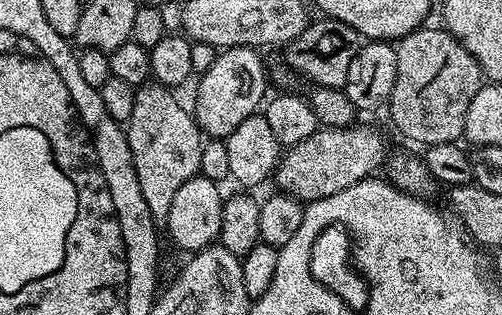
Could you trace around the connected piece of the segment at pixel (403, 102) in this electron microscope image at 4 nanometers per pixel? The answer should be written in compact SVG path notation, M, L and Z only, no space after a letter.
M420 27L399 38L395 45L397 55L397 83L389 102L391 121L403 137L416 141L419 147L437 143L458 142L463 137L465 115L473 95L483 84L483 69L465 51L465 47L446 28Z

